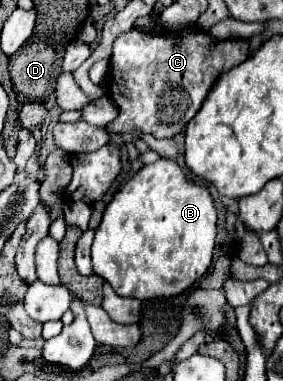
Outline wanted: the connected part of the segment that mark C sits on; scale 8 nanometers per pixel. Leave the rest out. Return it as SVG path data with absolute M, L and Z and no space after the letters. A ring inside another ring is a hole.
M156 26L152 32L132 28L120 34L114 42L108 72L108 96L116 104L118 116L106 126L106 130L114 134L132 134L134 130L140 130L142 134L152 134L154 138L174 138L196 116L218 74L238 66L248 56L248 40L216 40L210 32L198 26L186 26L174 32L168 32L162 26Z

